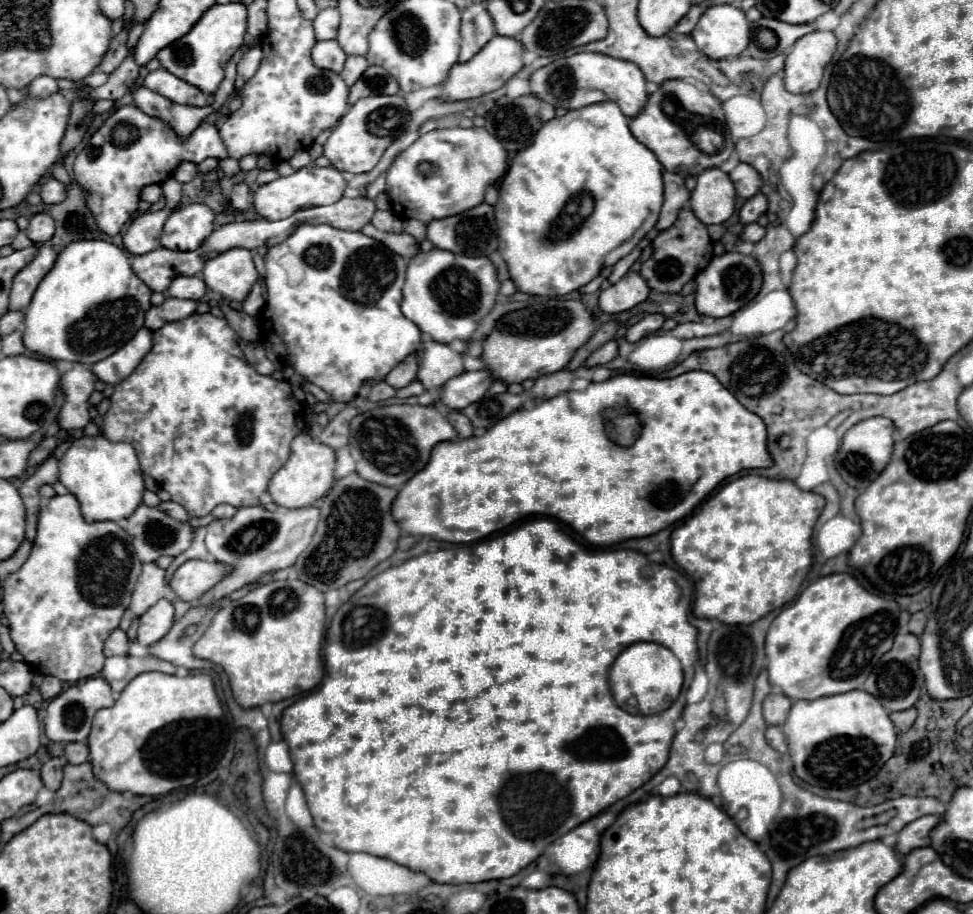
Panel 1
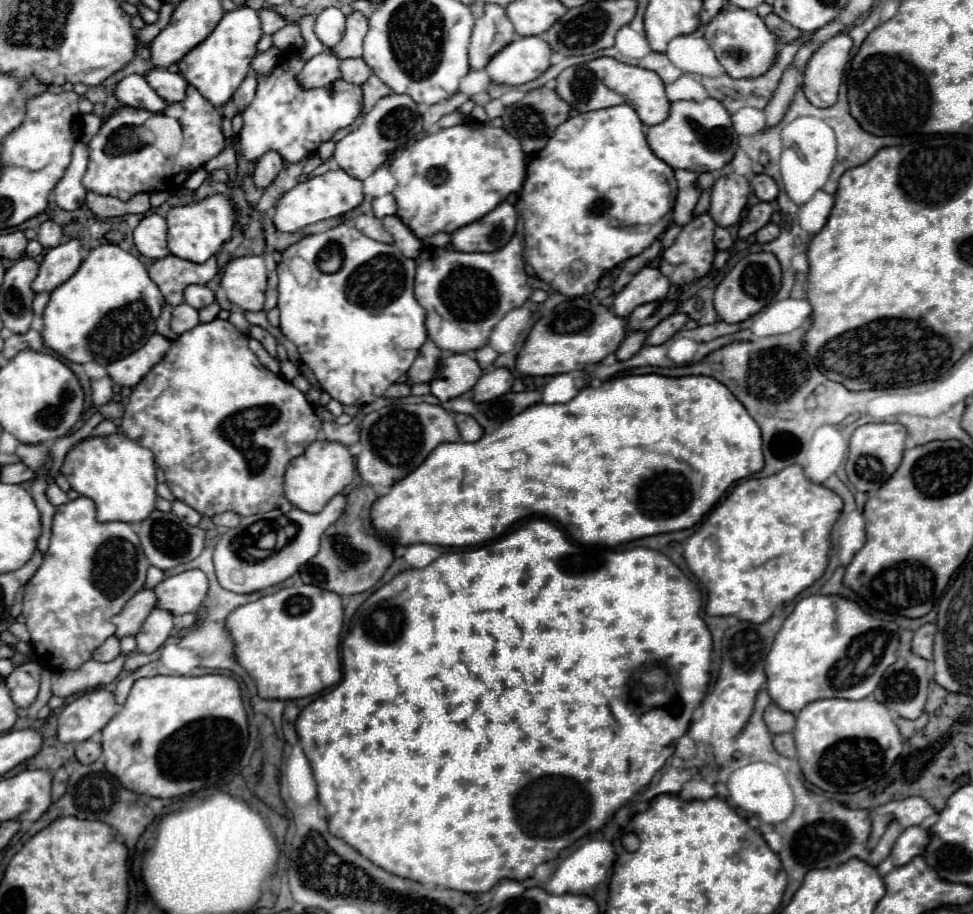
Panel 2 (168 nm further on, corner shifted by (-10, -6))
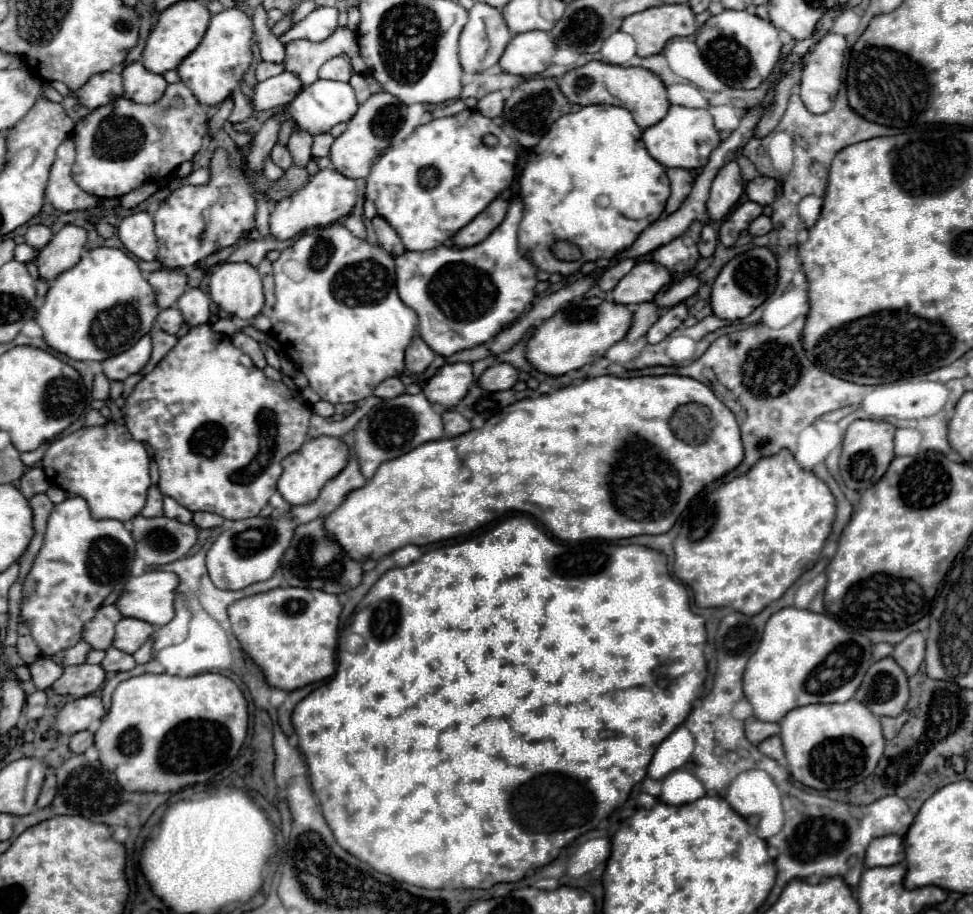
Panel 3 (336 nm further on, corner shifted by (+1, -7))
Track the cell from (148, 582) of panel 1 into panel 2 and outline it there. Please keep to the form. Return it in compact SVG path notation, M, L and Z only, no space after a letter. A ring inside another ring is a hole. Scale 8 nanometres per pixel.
M154 589L138 591L130 599L130 603L126 603L122 613L112 619L114 625L116 625L116 635L118 637L136 635L140 631L142 623L146 621L146 617L150 615L150 611L156 607L156 603L158 603L158 597L156 597Z

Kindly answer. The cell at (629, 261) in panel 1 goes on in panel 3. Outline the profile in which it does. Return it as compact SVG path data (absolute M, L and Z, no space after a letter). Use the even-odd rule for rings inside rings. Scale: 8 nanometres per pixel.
M623 260L623 262L615 264L613 268L609 268L609 270L603 272L603 276L599 278L597 286L599 286L603 292L611 292L611 290L617 286L617 282L619 282L633 266L635 266L635 260Z

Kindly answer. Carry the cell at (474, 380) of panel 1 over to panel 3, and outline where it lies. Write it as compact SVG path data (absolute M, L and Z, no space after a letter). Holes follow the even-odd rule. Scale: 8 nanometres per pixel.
M499 362L489 366L481 378L479 378L479 386L489 390L489 392L499 392L499 390L509 390L513 388L513 384L517 382L519 370L507 362Z

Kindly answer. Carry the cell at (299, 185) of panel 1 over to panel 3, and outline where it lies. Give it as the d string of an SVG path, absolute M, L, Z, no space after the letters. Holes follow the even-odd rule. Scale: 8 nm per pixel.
M333 168L319 170L315 176L309 178L305 188L301 188L293 196L275 204L275 210L271 212L271 220L269 220L271 234L279 240L289 240L309 228L329 226L335 220L347 216L351 212L351 208L355 206L355 200L357 200L355 180L343 176L341 172L337 172Z

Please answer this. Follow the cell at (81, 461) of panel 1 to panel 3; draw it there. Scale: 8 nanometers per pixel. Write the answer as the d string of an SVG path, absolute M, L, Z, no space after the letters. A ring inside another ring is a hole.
M113 420L105 426L79 428L69 436L53 440L41 460L41 466L53 486L85 498L91 508L91 516L95 518L113 518L121 522L135 518L143 510L147 488L151 486L149 454L145 446L133 440L125 424Z

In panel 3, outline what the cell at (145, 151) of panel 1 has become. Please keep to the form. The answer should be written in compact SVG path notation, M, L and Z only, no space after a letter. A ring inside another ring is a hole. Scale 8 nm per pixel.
M183 82L167 84L163 98L155 104L135 104L133 100L117 98L113 104L93 110L75 124L73 140L77 158L73 164L73 180L93 196L121 198L147 180L159 182L181 162L191 160L201 148L205 134L207 110Z

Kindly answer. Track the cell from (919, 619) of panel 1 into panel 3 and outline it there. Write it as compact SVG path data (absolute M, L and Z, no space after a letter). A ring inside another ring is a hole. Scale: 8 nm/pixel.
M911 632L903 642L893 648L891 658L905 670L907 676L913 676L925 658L925 634Z

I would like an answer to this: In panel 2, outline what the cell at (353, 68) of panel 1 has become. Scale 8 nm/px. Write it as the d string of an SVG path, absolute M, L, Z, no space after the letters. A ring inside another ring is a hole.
M344 59L342 61L342 79L354 85L366 83L366 79L372 75L370 67L364 63L364 59Z

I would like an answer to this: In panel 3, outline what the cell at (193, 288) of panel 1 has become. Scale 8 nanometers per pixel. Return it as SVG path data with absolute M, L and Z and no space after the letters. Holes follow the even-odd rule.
M193 288L191 292L185 292L177 300L177 310L181 310L189 328L209 322L209 316L211 316L209 306L211 306L209 296L201 288Z

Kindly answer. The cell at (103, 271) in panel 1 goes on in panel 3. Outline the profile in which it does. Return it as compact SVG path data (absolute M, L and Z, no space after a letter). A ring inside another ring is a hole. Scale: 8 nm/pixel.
M93 248L93 250L85 250L81 260L73 268L65 270L63 274L59 274L55 278L55 282L51 284L51 288L45 296L45 304L37 312L37 324L43 330L45 342L53 350L57 350L73 360L101 362L105 358L125 352L141 336L149 334L157 314L159 314L159 308L155 304L153 288L143 278L137 262L131 260L119 248Z

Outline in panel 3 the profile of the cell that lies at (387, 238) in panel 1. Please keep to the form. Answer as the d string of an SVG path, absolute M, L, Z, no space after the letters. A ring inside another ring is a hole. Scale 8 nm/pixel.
M349 214L345 220L343 220L345 228L355 234L357 238L365 238L367 236L367 230L365 230L365 222L363 222L363 216L355 216L355 214Z

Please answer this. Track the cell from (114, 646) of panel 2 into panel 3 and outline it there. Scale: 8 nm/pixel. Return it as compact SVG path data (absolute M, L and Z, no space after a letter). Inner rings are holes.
M77 642L75 646L53 654L51 660L53 660L55 664L59 664L59 666L77 666L77 664L83 664L83 662L85 662L85 656L87 656L89 650L91 650L91 648L87 648L87 644Z

